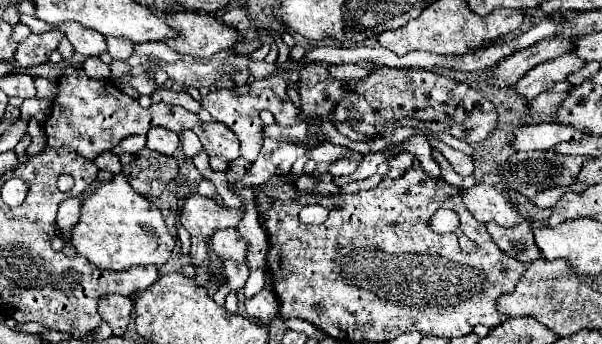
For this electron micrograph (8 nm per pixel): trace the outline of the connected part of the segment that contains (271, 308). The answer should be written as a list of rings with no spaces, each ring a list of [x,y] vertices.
[[[260,290],[254,298],[244,300],[244,310],[248,316],[252,318],[260,318],[264,324],[270,324],[270,320],[280,312],[276,296],[272,294],[272,290]]]

